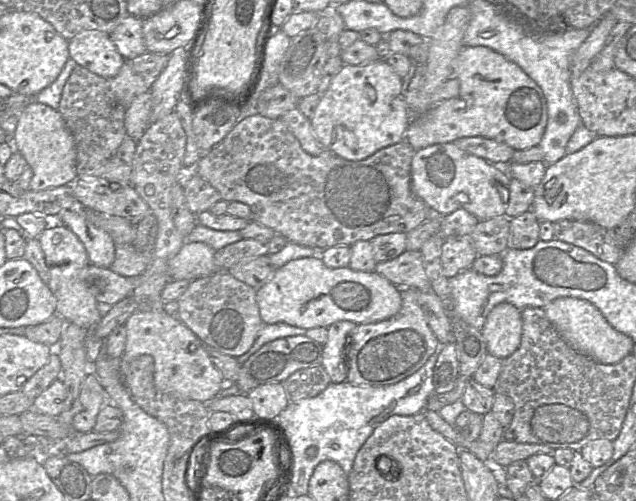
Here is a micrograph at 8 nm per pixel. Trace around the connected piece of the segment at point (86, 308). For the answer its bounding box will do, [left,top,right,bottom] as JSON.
[38,224,102,329]

